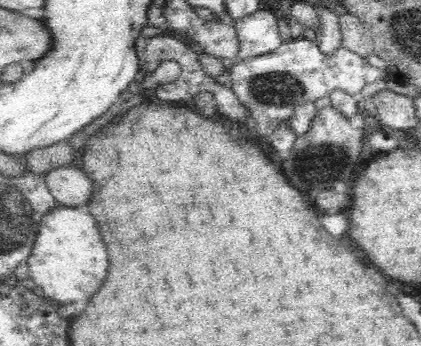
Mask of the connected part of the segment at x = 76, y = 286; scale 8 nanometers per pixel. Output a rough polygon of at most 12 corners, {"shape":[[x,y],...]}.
{"shape":[[84,205],[40,217],[29,278],[51,303],[88,299],[106,247]]}

